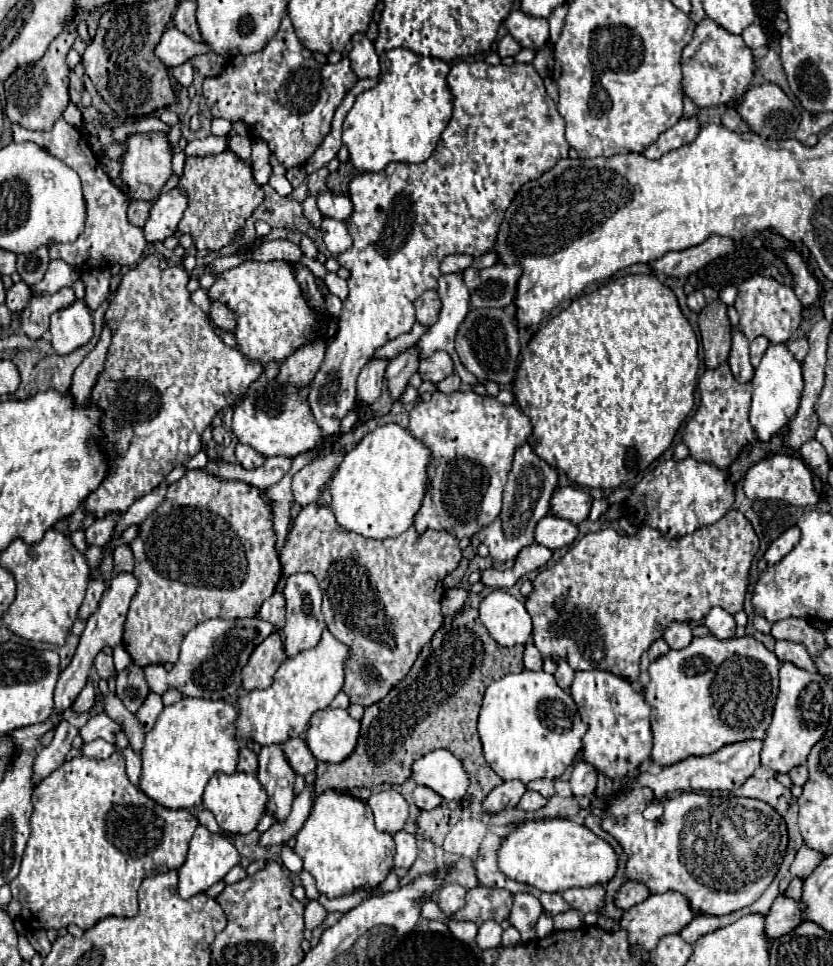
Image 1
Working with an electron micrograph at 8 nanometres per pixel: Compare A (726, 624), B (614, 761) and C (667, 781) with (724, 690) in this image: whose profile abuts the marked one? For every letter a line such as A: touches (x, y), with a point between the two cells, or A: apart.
A: touches (720, 639)
B: touches (649, 721)
C: touches (714, 751)

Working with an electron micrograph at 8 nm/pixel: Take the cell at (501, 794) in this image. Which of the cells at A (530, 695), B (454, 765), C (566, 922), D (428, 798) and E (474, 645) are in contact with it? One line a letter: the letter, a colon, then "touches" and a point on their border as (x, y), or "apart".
A: touches (516, 779)
B: apart
C: apart
D: apart
E: touches (490, 791)

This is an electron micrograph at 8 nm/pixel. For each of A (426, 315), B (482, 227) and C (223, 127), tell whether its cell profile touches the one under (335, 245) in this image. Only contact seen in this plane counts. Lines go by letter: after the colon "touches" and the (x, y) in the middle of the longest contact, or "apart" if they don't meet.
A: apart
B: touches (350, 237)
C: apart

